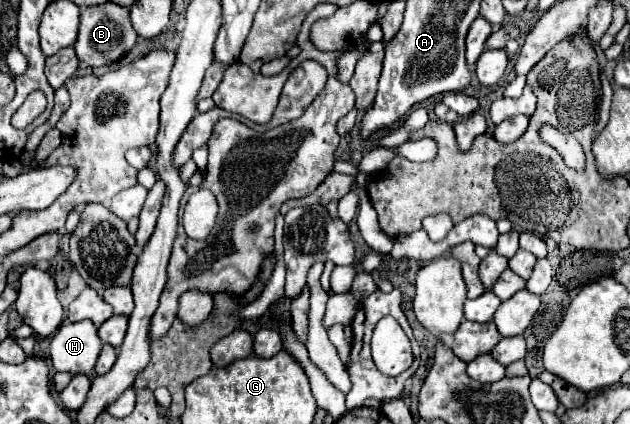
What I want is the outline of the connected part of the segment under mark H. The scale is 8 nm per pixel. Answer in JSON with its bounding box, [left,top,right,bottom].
[49,319,101,375]

